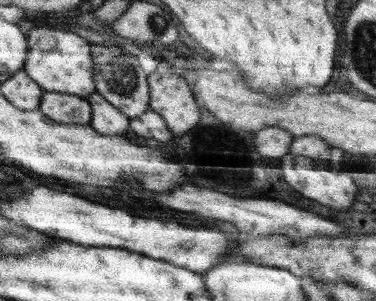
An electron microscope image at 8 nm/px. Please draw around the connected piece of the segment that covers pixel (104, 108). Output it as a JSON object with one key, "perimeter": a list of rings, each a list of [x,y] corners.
{"perimeter":[[[95,91],[87,98],[93,106],[93,118],[89,125],[96,131],[106,134],[125,134],[130,122],[127,115],[115,105],[102,96],[102,93]]]}

